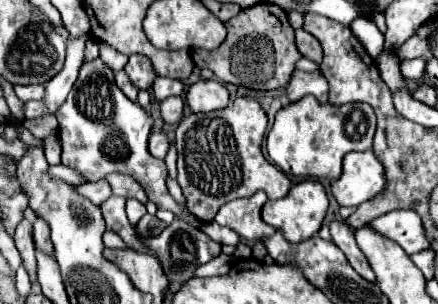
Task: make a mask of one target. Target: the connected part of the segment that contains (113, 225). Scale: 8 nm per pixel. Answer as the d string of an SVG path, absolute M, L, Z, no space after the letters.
M112 195L101 204L101 212L103 212L103 218L107 222L107 230L117 232L123 238L123 242L127 244L127 248L137 250L141 254L151 254L151 256L159 258L153 250L149 250L143 242L137 240L137 234L131 228L131 224L127 218L125 205L126 199L115 195Z

